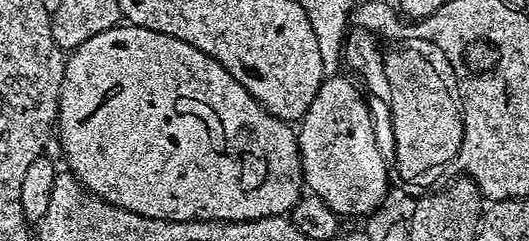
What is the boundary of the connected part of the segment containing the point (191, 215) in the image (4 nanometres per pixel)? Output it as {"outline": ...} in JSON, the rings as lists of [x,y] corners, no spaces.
{"outline":[[[123,22],[114,28],[105,30],[101,34],[93,34],[93,38],[89,38],[89,42],[81,42],[81,46],[74,49],[74,51],[66,57],[63,66],[61,94],[59,95],[57,140],[58,136],[59,144],[63,147],[64,154],[67,155],[67,164],[71,167],[68,168],[70,175],[74,176],[84,188],[89,189],[97,198],[101,198],[113,206],[121,206],[125,210],[133,210],[133,214],[145,214],[145,218],[165,218],[173,222],[189,222],[190,220],[256,220],[257,218],[269,218],[270,216],[287,216],[291,209],[295,207],[295,203],[301,199],[301,193],[305,188],[303,170],[299,166],[299,137],[296,129],[292,127],[288,121],[277,118],[273,114],[266,112],[257,102],[257,98],[253,98],[253,96],[241,86],[241,82],[237,82],[237,80],[229,74],[229,70],[225,70],[225,66],[221,66],[221,62],[217,62],[213,58],[209,58],[209,54],[197,50],[197,46],[193,46],[189,42],[181,42],[181,38],[173,38],[169,34],[161,34],[157,30],[149,30],[148,28],[137,26],[136,24]]]}

